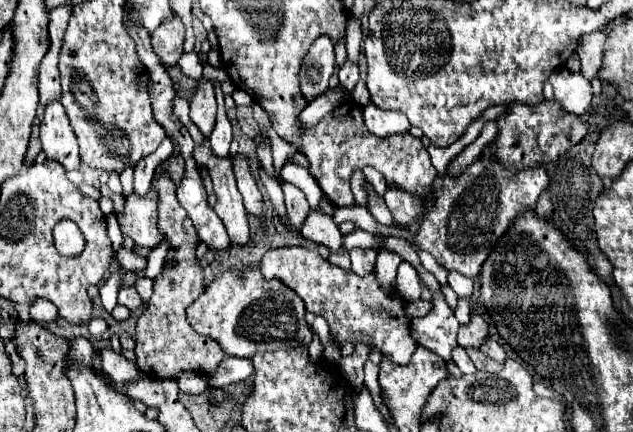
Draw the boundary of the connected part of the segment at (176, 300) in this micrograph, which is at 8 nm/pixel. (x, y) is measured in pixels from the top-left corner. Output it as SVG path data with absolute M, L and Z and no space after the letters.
M160 170L152 180L152 188L158 192L158 230L162 232L162 240L168 242L166 262L174 262L174 266L164 266L164 270L154 280L154 292L136 322L136 364L138 368L152 378L168 378L176 380L182 372L198 372L212 374L226 354L218 348L216 340L196 334L186 320L188 302L196 300L204 292L204 274L202 264L196 258L196 248L200 244L198 232L194 232L194 224L188 218L186 210L176 200L176 188L170 184L170 172Z

